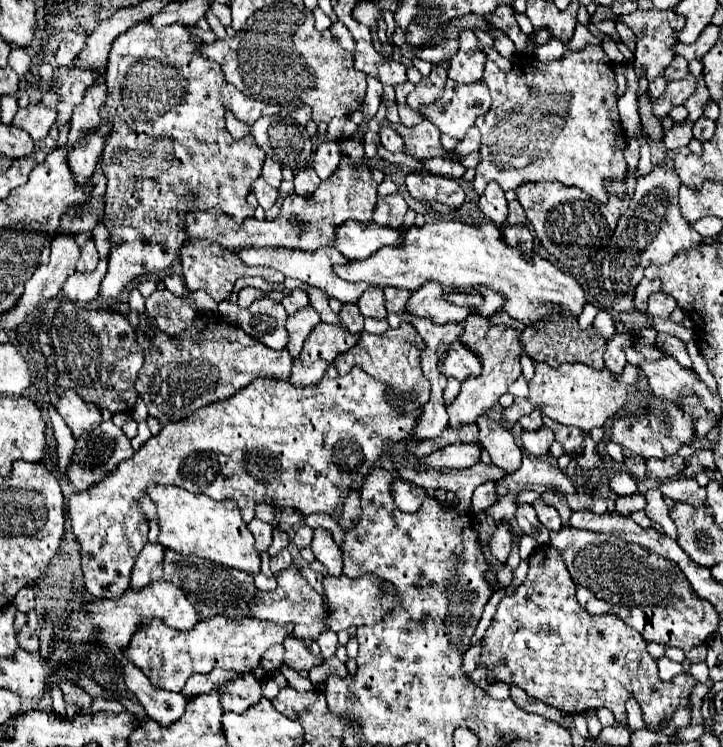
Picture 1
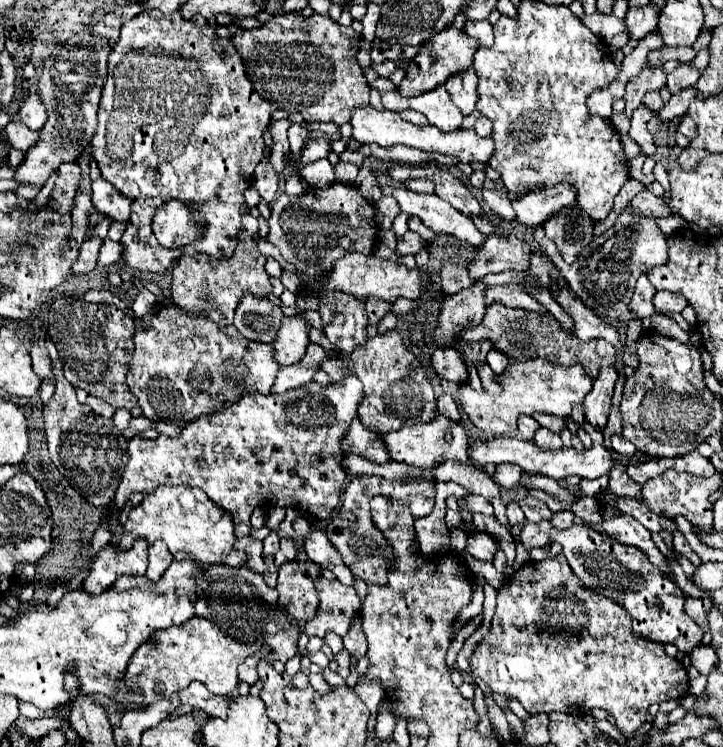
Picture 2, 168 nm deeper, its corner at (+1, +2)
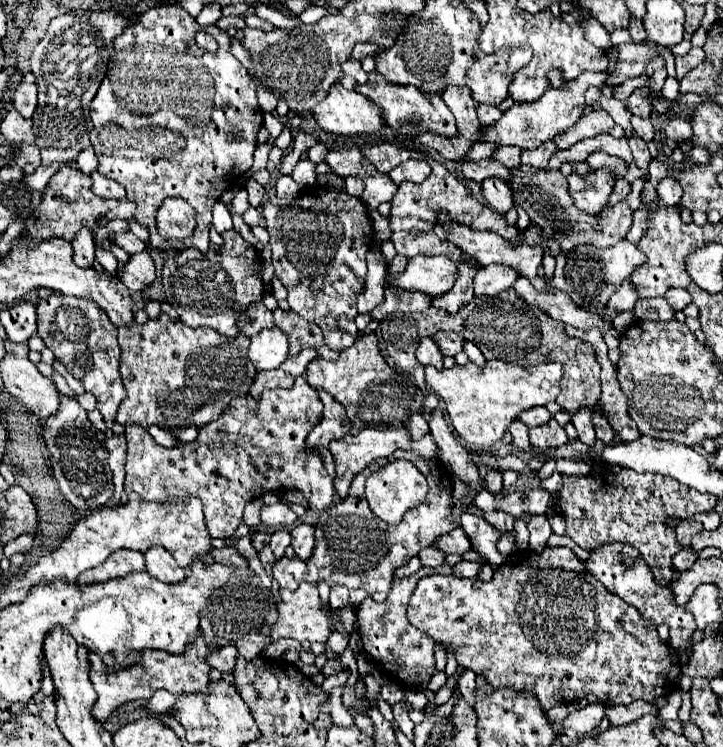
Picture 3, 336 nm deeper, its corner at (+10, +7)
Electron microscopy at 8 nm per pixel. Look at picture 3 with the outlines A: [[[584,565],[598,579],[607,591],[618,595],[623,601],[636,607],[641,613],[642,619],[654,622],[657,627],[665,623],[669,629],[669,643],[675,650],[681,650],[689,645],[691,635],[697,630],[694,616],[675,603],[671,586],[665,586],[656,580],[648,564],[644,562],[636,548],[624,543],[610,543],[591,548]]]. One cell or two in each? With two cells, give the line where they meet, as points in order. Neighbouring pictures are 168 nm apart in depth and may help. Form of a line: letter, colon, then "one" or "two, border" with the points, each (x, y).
A: one

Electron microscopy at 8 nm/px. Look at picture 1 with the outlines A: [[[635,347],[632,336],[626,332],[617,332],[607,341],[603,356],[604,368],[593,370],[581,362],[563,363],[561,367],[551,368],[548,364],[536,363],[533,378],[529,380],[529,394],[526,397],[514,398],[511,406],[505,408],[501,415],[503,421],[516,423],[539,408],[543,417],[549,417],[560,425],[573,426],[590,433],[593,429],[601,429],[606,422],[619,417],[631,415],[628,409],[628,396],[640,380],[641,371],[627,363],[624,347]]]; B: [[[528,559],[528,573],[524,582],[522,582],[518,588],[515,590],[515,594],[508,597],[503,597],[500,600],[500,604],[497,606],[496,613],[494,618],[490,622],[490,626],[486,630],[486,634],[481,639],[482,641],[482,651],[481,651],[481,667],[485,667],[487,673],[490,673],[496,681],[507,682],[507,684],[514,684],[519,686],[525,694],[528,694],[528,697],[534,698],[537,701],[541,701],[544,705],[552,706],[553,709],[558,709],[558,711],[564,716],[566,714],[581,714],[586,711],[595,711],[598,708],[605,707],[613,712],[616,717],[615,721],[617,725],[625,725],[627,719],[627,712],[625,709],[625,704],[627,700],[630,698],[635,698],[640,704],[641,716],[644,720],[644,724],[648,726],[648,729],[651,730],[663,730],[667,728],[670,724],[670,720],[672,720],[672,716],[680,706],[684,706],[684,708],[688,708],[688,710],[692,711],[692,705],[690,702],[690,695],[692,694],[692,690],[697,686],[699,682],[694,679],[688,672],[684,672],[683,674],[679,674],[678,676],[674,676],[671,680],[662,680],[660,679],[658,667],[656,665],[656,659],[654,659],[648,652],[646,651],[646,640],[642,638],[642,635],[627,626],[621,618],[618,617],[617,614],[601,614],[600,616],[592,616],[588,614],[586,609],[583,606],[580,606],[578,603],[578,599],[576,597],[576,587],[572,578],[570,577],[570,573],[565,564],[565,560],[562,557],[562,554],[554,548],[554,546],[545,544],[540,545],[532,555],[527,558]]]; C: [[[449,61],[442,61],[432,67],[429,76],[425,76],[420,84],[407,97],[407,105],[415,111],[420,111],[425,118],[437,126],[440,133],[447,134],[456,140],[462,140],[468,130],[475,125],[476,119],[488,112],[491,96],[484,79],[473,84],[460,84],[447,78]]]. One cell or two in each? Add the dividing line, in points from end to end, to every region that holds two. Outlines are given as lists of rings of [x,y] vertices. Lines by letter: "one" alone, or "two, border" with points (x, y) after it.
A: two, border (626, 362), (619, 373), (614, 373), (607, 367), (604, 367)
B: one
C: two, border (449, 79), (445, 82), (440, 97), (424, 105), (420, 111)

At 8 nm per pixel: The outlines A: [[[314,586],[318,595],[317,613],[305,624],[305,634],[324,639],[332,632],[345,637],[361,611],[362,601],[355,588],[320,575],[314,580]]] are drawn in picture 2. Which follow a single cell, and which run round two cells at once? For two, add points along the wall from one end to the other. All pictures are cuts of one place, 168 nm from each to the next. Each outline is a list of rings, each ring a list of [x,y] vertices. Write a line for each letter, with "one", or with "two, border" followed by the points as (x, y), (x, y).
A: one

